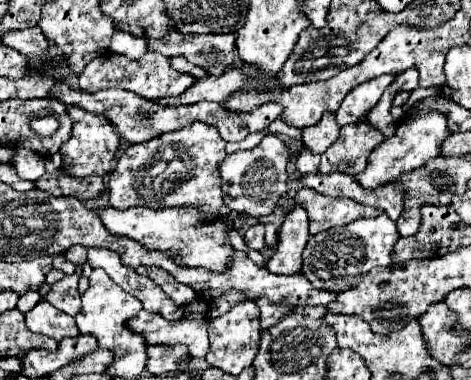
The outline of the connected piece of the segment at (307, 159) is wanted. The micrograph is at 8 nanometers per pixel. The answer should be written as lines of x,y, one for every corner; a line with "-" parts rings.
302,147
300,155
296,159
296,169
306,175
310,171
318,171
318,163
320,163
320,155
314,155
310,149

